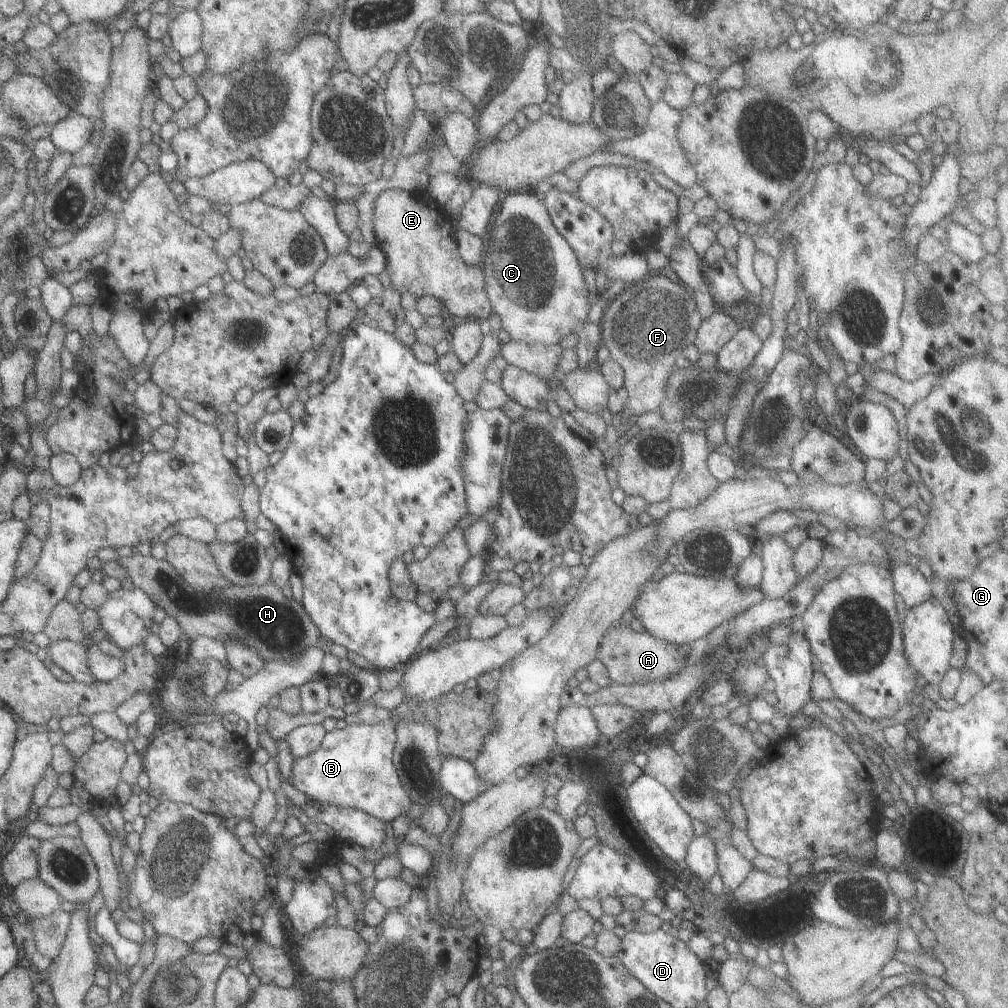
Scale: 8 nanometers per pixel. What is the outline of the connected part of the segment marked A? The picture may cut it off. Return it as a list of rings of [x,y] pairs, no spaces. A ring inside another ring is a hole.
[[[620,622],[613,627],[609,627],[604,634],[604,637],[599,641],[596,659],[605,667],[608,679],[618,685],[632,685],[637,683],[648,683],[660,681],[667,678],[671,673],[678,671],[687,654],[692,652],[691,645],[675,645],[655,638],[652,634],[644,632],[633,632],[629,626],[623,626]]]

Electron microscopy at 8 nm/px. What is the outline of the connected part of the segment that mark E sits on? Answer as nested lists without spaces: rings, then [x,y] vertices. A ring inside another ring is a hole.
[[[401,188],[381,191],[373,201],[372,231],[375,245],[385,256],[384,272],[389,276],[389,288],[417,298],[436,298],[441,302],[449,324],[463,318],[484,320],[492,313],[484,291],[482,267],[466,265],[461,260],[451,218],[442,205],[431,200],[425,192],[409,192]]]

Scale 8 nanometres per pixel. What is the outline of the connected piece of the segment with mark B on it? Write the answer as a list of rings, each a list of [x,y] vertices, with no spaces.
[[[390,718],[372,725],[351,723],[326,732],[317,750],[292,760],[289,784],[315,803],[349,807],[384,823],[404,815],[411,802],[392,761],[394,723]]]

